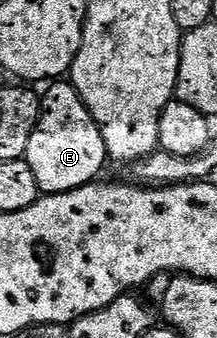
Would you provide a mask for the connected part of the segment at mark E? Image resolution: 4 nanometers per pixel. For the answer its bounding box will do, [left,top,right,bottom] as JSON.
[24,82,109,193]

